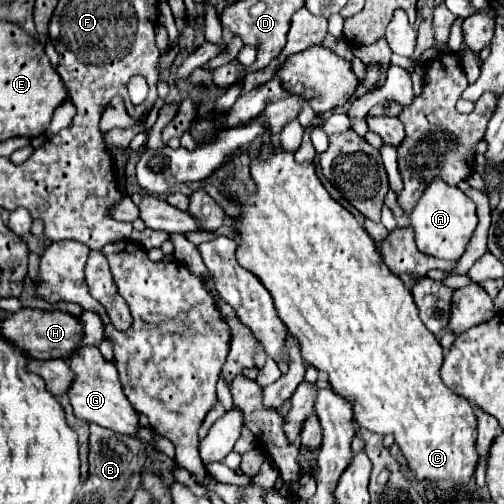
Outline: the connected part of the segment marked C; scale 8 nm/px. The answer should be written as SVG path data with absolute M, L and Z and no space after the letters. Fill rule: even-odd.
M265 131L263 135L259 135L251 145L245 145L241 147L239 151L235 151L233 155L229 155L223 165L227 165L233 157L239 157L247 153L251 157L251 163L249 163L249 171L251 171L251 179L255 181L257 189L255 191L249 191L245 189L245 185L241 181L235 181L233 177L227 177L223 181L223 193L237 205L237 213L233 217L233 227L237 231L237 251L235 251L235 257L237 257L237 263L251 271L261 283L263 287L271 293L273 297L273 303L275 303L275 311L279 315L279 319L285 323L287 331L299 341L299 347L301 347L301 355L303 359L313 365L317 371L327 371L329 375L329 385L331 389L341 395L343 399L347 399L351 405L353 405L353 419L365 427L365 429L371 429L375 433L393 433L395 435L395 441L397 445L401 447L411 471L415 473L415 477L421 481L421 479L427 479L427 481L433 481L437 483L437 487L455 487L457 483L467 483L467 479L471 479L475 475L475 465L477 465L477 451L475 451L475 431L477 431L477 419L475 419L475 413L473 413L473 407L471 403L467 403L467 399L455 395L439 377L439 369L443 365L443 349L439 345L439 341L435 339L435 335L431 331L427 331L427 327L421 323L419 319L419 311L415 307L415 301L413 301L413 295L411 291L403 285L403 281L393 273L389 271L389 267L381 261L381 255L377 253L377 247L373 243L373 239L367 235L367 231L359 225L359 221L343 207L339 205L329 193L327 189L323 187L323 183L319 181L317 173L315 173L315 165L311 161L305 161L305 163L297 163L293 159L293 151L283 151L277 143L273 143L271 139L271 133ZM263 145L271 145L273 147L273 157L269 159L259 159L259 153L261 153L261 147Z

